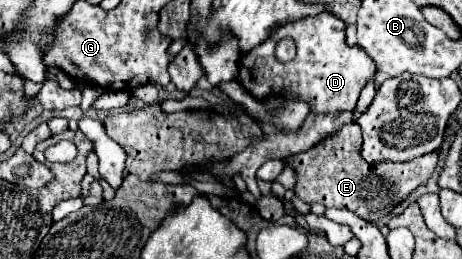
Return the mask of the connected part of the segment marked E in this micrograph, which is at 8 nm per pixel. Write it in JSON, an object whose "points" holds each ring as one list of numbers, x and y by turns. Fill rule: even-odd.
{"points":[[348,124,340,128,334,136,320,142,316,148,308,152,300,152,286,160,298,174,296,180,296,196,304,202,320,202,326,208,346,208,366,222,376,222,390,214,400,202,404,202,418,186,426,184,434,174,438,164,438,152,430,152,428,156,418,156,416,160,408,160,408,164,396,162,380,162,368,164,362,158,362,136,358,124]]}

